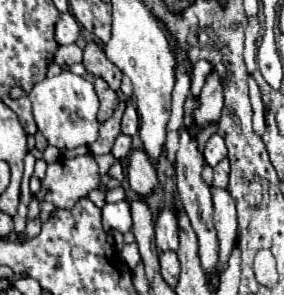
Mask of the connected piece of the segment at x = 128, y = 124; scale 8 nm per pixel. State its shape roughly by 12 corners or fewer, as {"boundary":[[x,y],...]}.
{"boundary":[[128,103],[122,117],[122,133],[136,135],[138,111]]}

